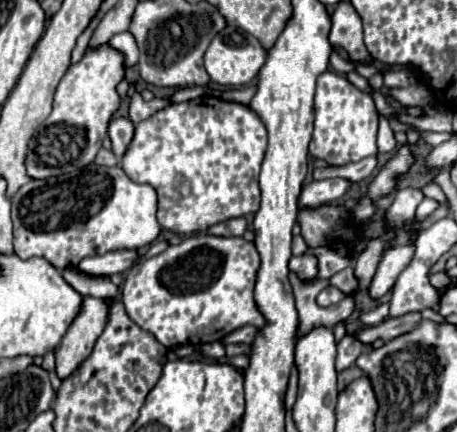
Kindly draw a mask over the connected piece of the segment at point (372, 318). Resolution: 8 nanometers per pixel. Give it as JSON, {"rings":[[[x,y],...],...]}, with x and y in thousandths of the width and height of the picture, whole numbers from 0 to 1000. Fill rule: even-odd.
{"rings":[[[836,701],[836,711],[823,711],[814,720],[788,720],[788,743],[805,757],[836,748],[845,734],[849,734],[849,706],[845,701]]]}

